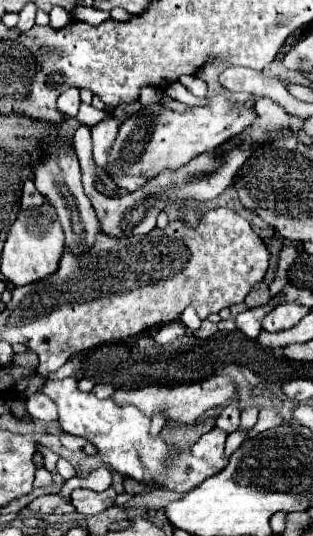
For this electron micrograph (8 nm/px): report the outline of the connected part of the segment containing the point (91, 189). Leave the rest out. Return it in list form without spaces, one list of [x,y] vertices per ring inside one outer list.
[[[82,125],[76,133],[74,133],[74,149],[76,149],[76,155],[78,155],[78,161],[80,169],[82,169],[82,185],[84,185],[84,191],[88,195],[88,199],[92,201],[92,207],[98,215],[98,221],[100,221],[100,227],[102,227],[102,233],[110,235],[110,237],[132,237],[132,235],[146,235],[142,233],[144,231],[144,213],[148,209],[154,209],[154,211],[162,211],[166,205],[168,205],[168,199],[170,201],[182,201],[182,199],[198,199],[198,201],[208,201],[208,199],[214,199],[218,197],[228,185],[232,185],[232,179],[234,179],[234,173],[242,167],[242,163],[250,157],[252,149],[242,149],[242,147],[236,147],[232,149],[230,153],[222,155],[222,157],[214,157],[214,151],[208,151],[208,153],[202,153],[198,155],[198,159],[192,159],[190,163],[186,163],[182,169],[178,171],[166,171],[166,173],[160,173],[158,177],[150,179],[146,183],[144,189],[140,191],[134,191],[132,195],[126,195],[126,199],[110,199],[102,193],[96,191],[95,183],[98,179],[96,174],[96,163],[92,159],[92,137],[90,137],[90,129],[86,125]]]

